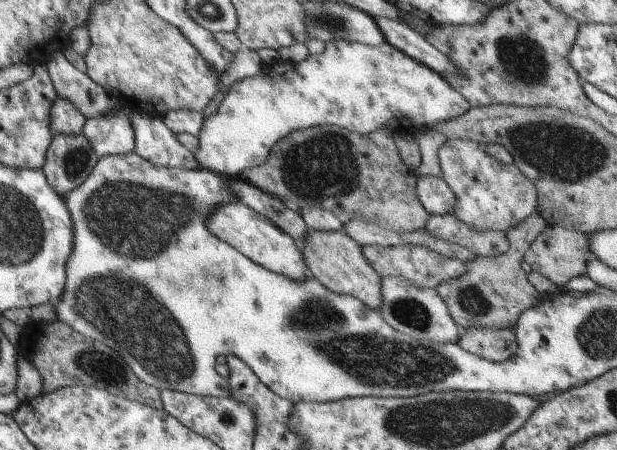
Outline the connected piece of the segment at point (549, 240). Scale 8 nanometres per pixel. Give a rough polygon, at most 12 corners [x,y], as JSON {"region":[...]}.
{"region":[[547,225],[526,250],[558,287],[586,275],[584,230]]}

